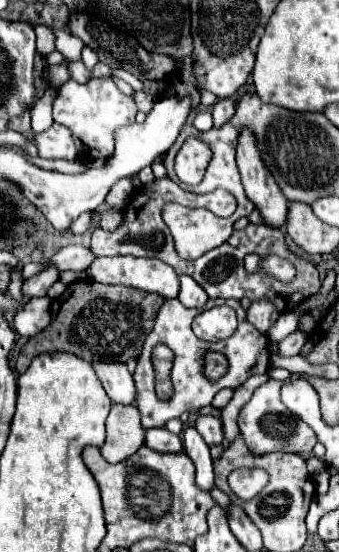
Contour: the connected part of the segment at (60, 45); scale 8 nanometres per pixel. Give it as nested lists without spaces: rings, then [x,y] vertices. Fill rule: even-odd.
[[[53,29],[55,34],[55,49],[61,52],[69,61],[81,60],[81,52],[85,46],[81,39],[60,29]]]

